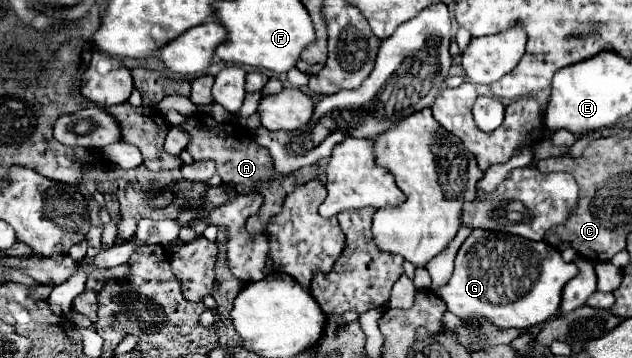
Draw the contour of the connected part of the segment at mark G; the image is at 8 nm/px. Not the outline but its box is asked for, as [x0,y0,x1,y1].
[439,230,579,328]

